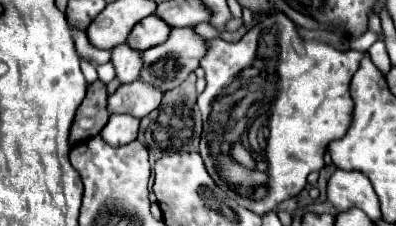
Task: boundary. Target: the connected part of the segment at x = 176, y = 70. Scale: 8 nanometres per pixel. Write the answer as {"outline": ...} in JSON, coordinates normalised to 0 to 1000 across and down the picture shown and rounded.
{"outline":[[[434,124],[429,159],[414,195],[374,212],[359,230],[364,301],[354,319],[354,345],[369,354],[374,372],[384,372],[389,389],[399,389],[404,407],[434,398],[449,372],[460,372],[480,319],[490,319],[500,301],[500,274],[515,248],[515,230],[520,230],[515,168],[490,150],[480,124]]]}

